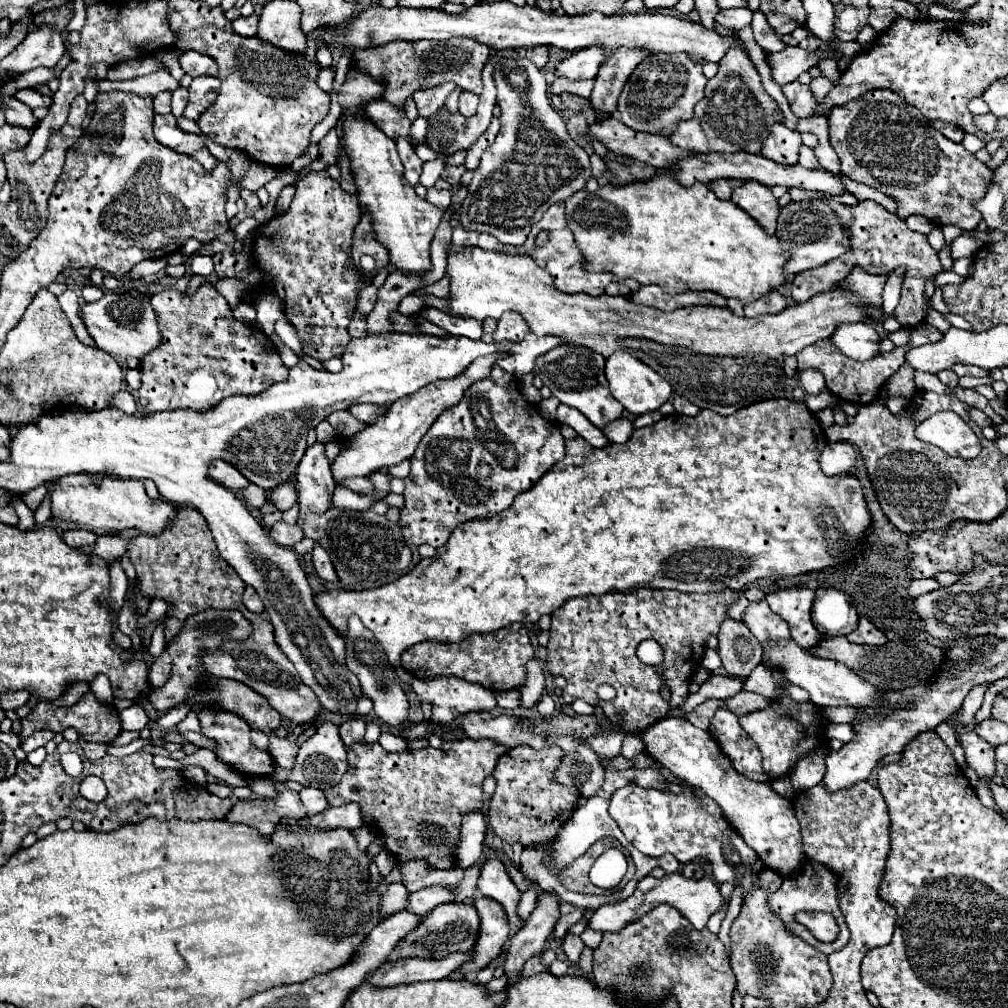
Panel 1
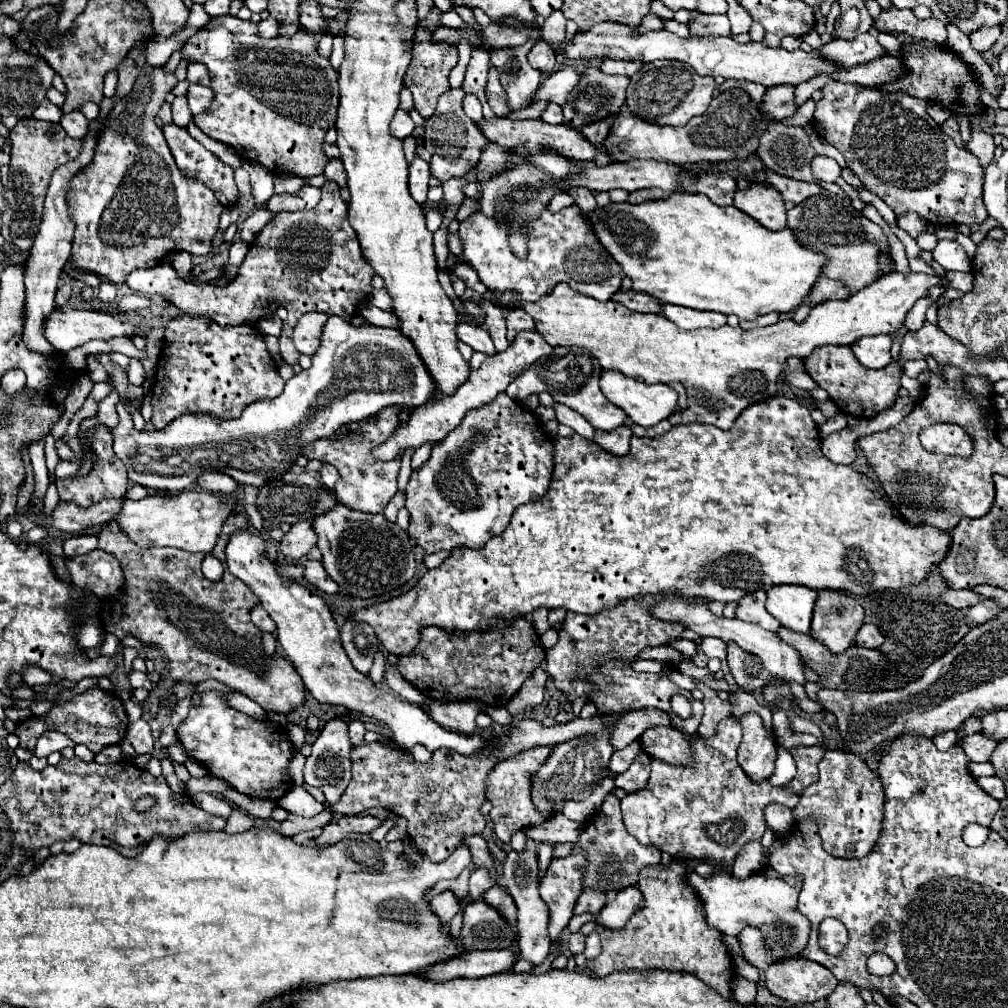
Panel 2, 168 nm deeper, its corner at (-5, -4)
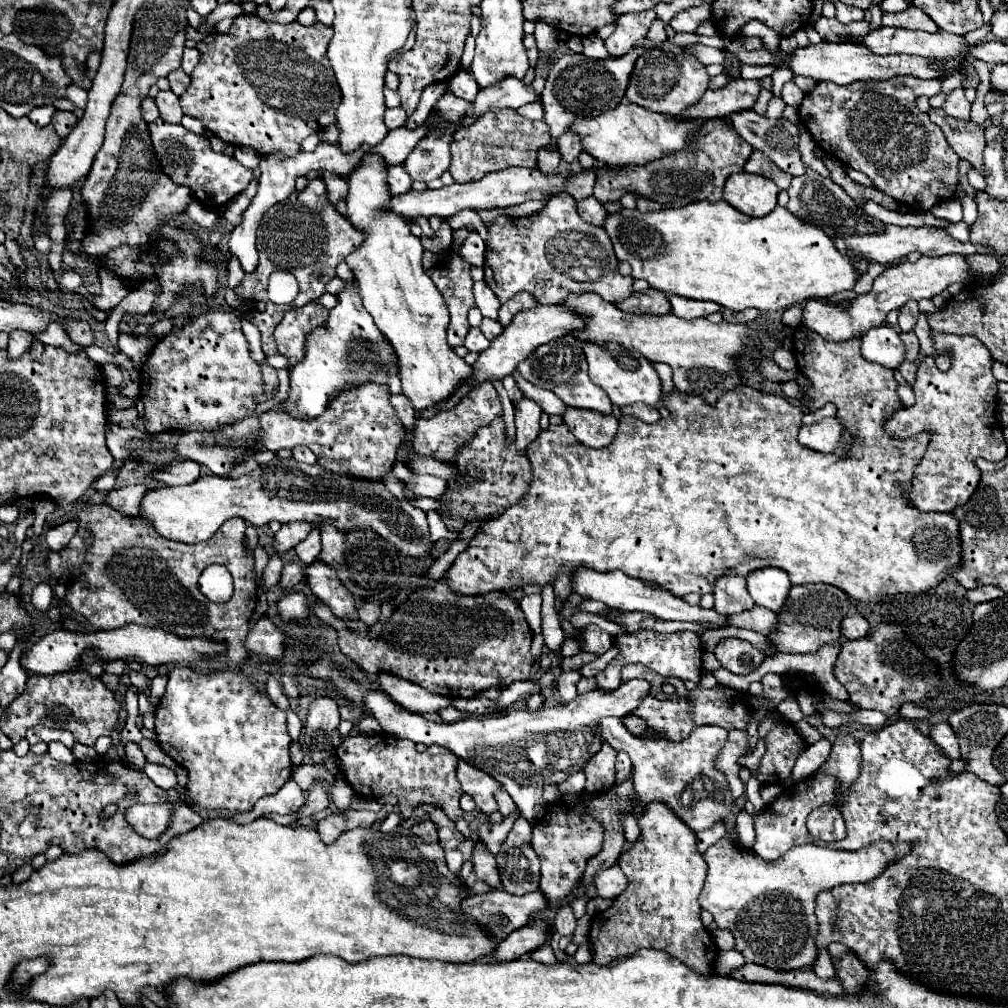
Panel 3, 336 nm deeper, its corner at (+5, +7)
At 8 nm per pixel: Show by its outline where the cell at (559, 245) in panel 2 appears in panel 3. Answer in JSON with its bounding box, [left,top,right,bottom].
[484,193,634,303]

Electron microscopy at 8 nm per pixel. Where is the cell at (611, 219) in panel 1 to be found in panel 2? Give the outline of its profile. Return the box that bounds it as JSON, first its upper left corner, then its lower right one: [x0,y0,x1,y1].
[582,192,826,320]

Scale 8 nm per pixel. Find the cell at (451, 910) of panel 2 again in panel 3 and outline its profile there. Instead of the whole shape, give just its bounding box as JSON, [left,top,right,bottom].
[446,849,464,873]

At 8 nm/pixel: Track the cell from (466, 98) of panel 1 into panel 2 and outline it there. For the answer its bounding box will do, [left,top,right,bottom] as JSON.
[462,94,484,120]

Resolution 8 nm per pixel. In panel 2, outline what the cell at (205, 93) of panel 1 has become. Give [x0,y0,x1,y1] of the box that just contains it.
[188,84,214,116]

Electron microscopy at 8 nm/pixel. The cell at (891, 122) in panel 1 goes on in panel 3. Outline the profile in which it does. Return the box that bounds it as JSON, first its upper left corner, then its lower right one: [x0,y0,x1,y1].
[798,77,960,211]

